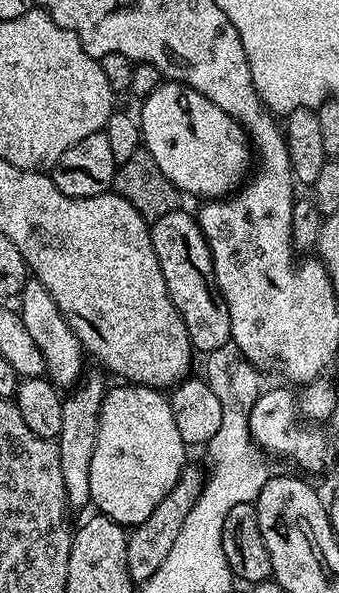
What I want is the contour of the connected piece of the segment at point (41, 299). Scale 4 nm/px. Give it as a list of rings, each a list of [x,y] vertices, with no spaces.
[[[34,277],[28,278],[17,302],[19,302],[17,310],[21,321],[25,321],[25,329],[29,329],[37,349],[41,349],[46,378],[60,389],[74,388],[84,374],[82,371],[85,352],[78,337],[67,323],[67,316],[61,313],[61,309],[57,309],[53,297],[49,297],[45,285],[41,285]]]

